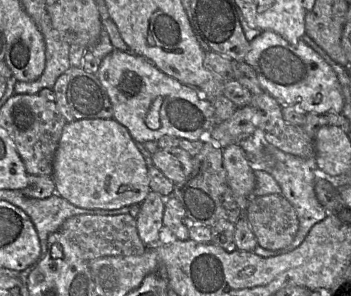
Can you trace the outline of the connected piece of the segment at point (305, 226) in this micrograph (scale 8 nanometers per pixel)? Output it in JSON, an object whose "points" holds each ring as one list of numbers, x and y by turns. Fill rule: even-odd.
{"points":[[271,144,268,145,268,151,273,158,273,168,269,173,275,179,275,181,278,182,278,185,280,187,280,194,294,208,298,219,298,231,291,244,281,250,269,251,260,246,257,246,254,249,253,253,265,258,288,253,297,248,304,241,310,229,316,223,326,218,328,215,327,211,317,200,314,191,314,184,316,180,321,179,321,176,327,176,326,174,322,174,319,171,315,156,310,158,301,158,292,154,285,153,278,148,272,146]]}

